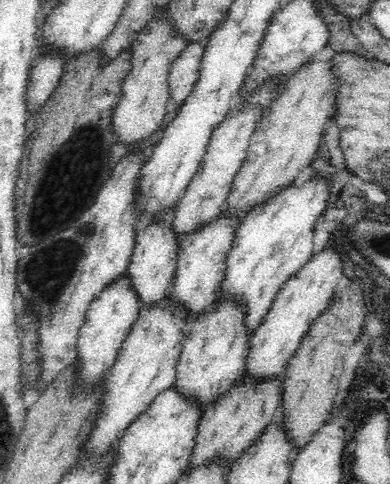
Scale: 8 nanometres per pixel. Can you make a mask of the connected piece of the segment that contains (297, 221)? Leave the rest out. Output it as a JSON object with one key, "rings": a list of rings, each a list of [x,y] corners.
{"rings":[[[311,176],[296,184],[282,185],[264,201],[254,203],[237,225],[236,238],[228,252],[226,276],[219,292],[234,293],[248,307],[247,326],[252,333],[268,312],[283,282],[308,260],[314,244],[314,226],[328,206],[332,188],[328,176]]]}

